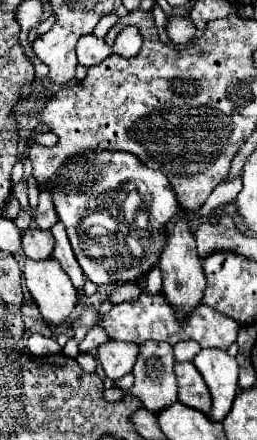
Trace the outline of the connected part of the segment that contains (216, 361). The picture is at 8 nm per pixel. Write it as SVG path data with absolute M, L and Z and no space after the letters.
M203 348L193 358L193 364L201 372L213 396L213 410L209 412L209 416L213 420L223 420L231 410L231 404L237 394L237 374L239 374L237 360L229 356L227 350Z

